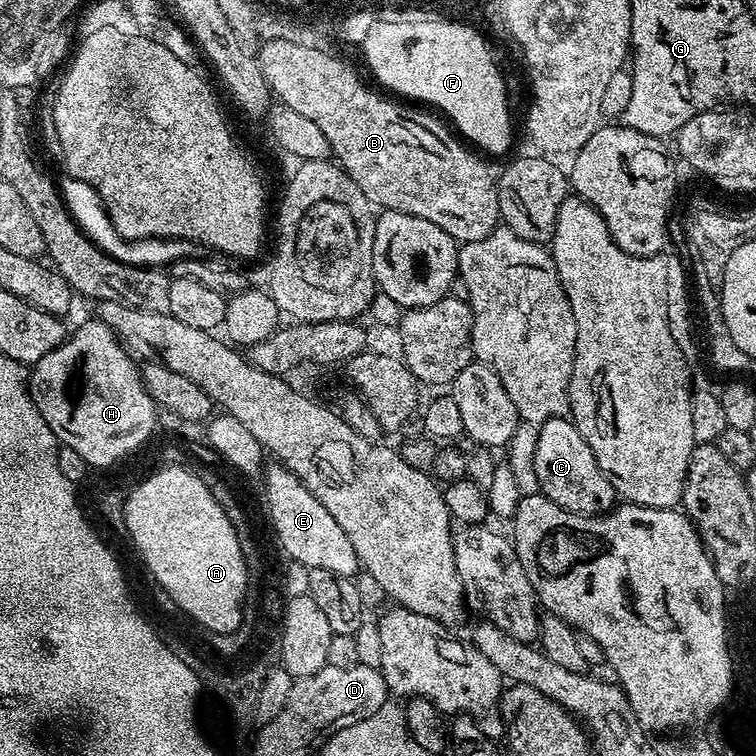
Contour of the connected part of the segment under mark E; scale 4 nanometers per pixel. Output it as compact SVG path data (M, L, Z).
M276 462L268 469L271 473L268 479L271 499L267 502L267 505L272 507L272 514L276 520L272 532L275 537L277 536L280 539L280 544L284 547L286 554L285 557L289 561L297 560L308 569L330 570L339 576L355 577L362 568L360 559L350 542L350 538L346 538L346 530L342 530L342 526L338 526L338 522L334 522L334 517L331 516L330 510L326 510L326 506L322 506L322 502L318 502L318 498L314 498L314 494L310 494L310 490L306 490L306 486L302 486L300 479L290 469L285 468L283 464Z

